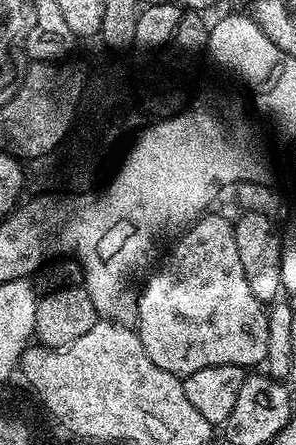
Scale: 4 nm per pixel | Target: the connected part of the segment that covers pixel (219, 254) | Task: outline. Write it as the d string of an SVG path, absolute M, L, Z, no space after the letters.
M213 213L202 214L172 243L169 259L158 268L157 274L148 275L149 283L146 286L144 283L137 299L135 329L143 348L147 348L147 356L151 356L159 368L178 376L216 366L257 368L267 356L269 315L266 307L255 300L247 278L243 276L243 264L239 260L239 251L235 249L233 222Z

